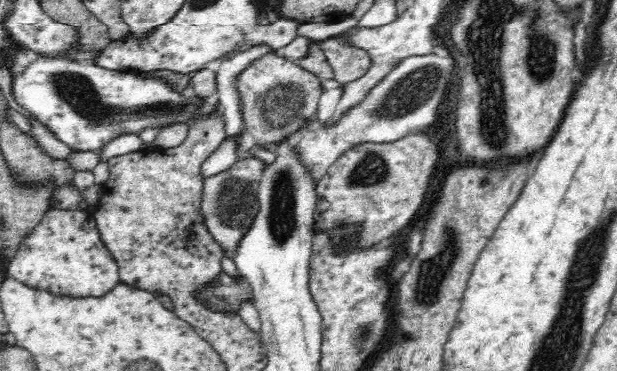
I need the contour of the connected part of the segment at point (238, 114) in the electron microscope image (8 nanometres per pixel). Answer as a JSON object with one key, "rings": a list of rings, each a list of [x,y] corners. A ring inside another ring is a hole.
{"rings":[[[267,42],[253,44],[251,48],[223,58],[223,64],[217,72],[217,98],[219,110],[223,110],[223,122],[227,136],[237,136],[245,128],[243,124],[243,98],[239,92],[239,76],[251,68],[251,64],[273,54],[275,46]]]}

